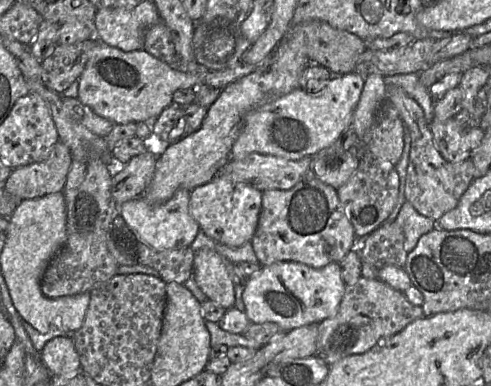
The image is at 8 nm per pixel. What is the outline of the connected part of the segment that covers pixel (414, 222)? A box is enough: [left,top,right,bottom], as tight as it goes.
[395,202,437,254]

